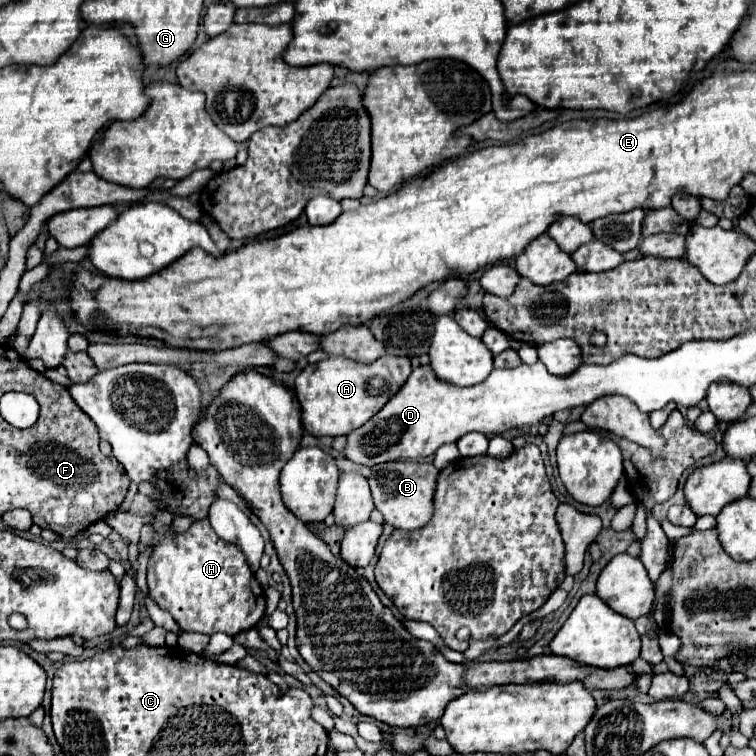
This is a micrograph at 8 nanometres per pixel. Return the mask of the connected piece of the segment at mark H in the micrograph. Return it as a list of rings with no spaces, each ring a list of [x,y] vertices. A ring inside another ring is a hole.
[[[208,518],[196,520],[190,526],[190,530],[182,534],[174,534],[172,526],[164,526],[154,534],[152,554],[148,560],[148,590],[150,596],[156,598],[158,606],[170,612],[184,632],[202,632],[208,636],[216,632],[224,632],[228,636],[236,636],[244,630],[254,628],[266,612],[264,588],[250,570],[244,552],[236,544],[218,538]]]

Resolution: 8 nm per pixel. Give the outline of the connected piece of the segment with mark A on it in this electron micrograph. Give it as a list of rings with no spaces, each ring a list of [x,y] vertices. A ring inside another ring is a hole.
[[[330,356],[318,364],[308,364],[294,382],[294,392],[302,408],[302,422],[312,436],[342,436],[364,426],[402,388],[412,372],[408,358],[382,356],[372,364],[356,364],[344,356]]]

